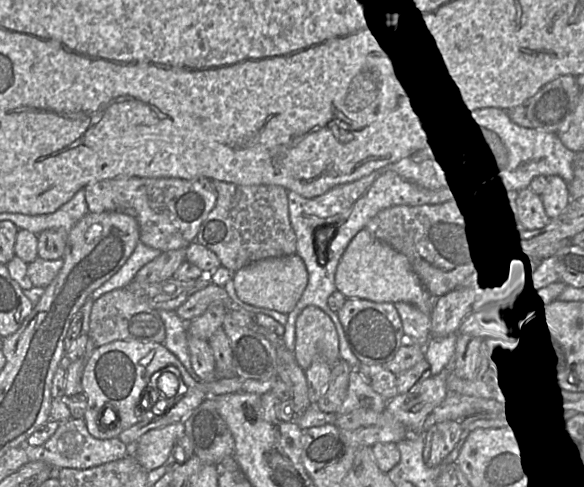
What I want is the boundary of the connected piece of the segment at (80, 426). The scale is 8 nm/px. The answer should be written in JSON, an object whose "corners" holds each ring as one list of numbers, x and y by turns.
{"corners":[[71,418,59,423,57,431,43,445,25,445,29,461,43,461,53,469,75,468,87,469,124,458,131,453,131,446,116,438,97,439,93,437,83,418]]}

